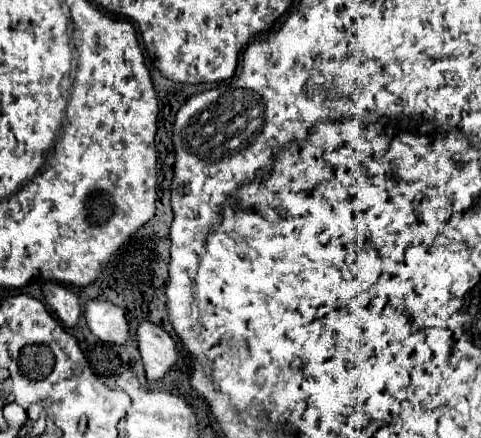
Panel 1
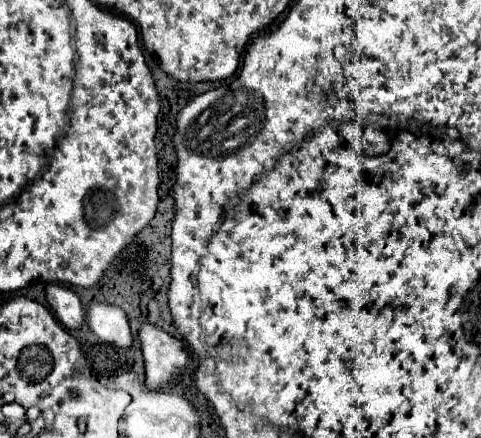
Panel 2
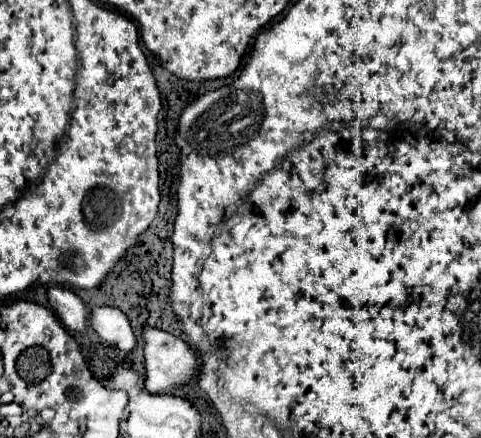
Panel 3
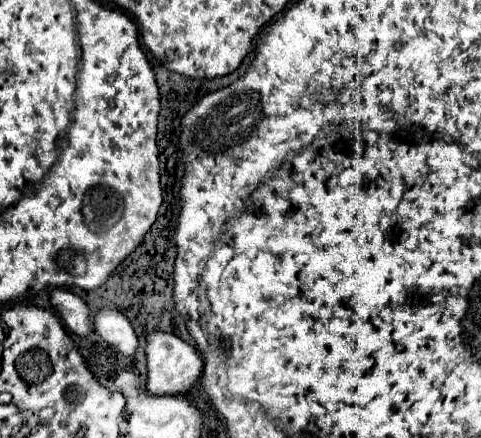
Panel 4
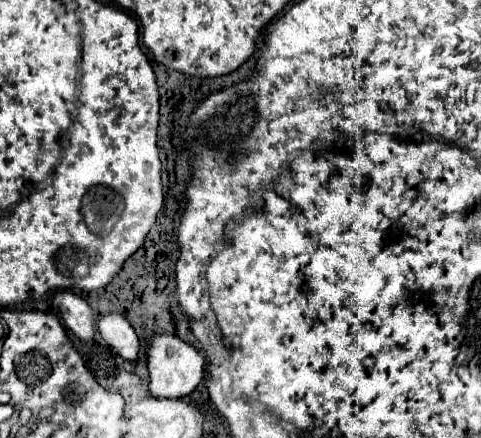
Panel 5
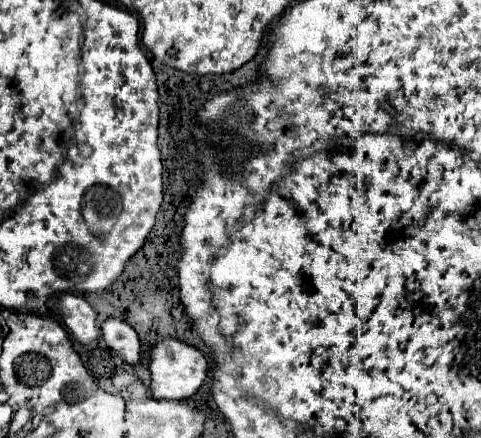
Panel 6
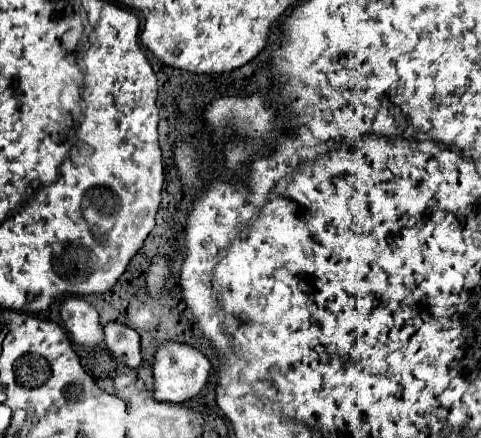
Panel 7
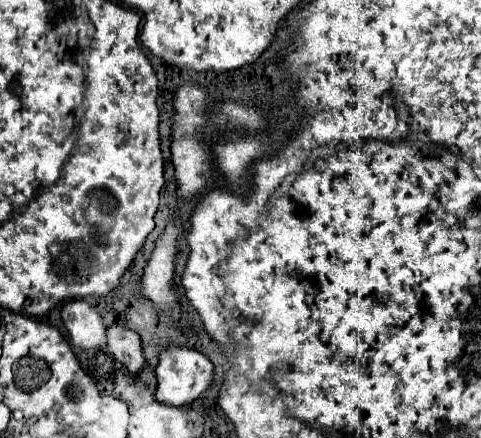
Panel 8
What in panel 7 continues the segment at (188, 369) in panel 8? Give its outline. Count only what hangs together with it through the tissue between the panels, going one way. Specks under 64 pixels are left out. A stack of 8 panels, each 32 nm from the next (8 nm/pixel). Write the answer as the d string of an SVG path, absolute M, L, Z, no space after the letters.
M164 342L156 352L156 362L154 362L152 370L154 370L154 398L160 402L184 404L188 400L196 398L204 390L204 386L210 380L212 364L202 352L198 352L192 346Z

